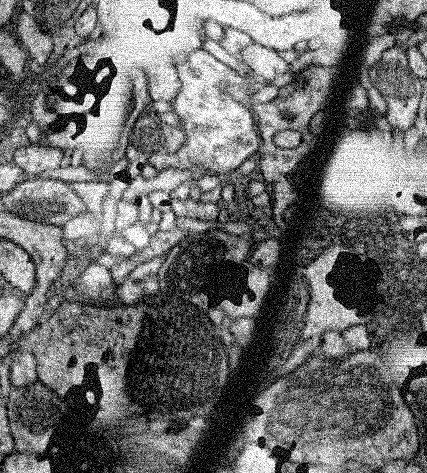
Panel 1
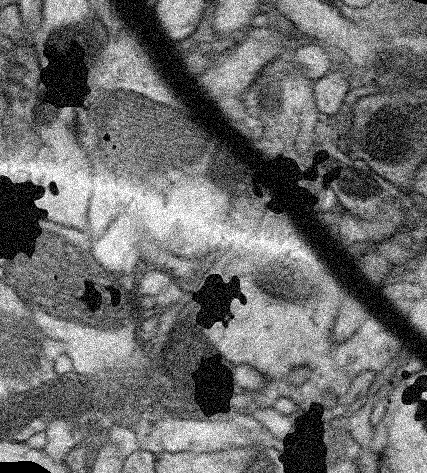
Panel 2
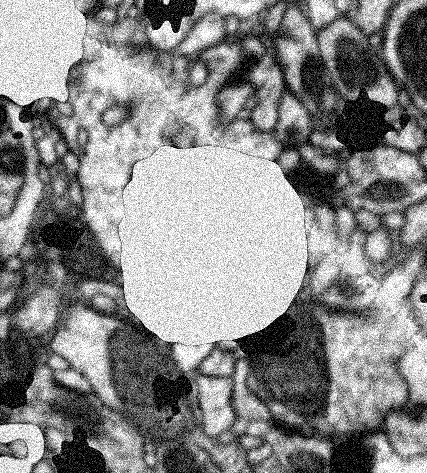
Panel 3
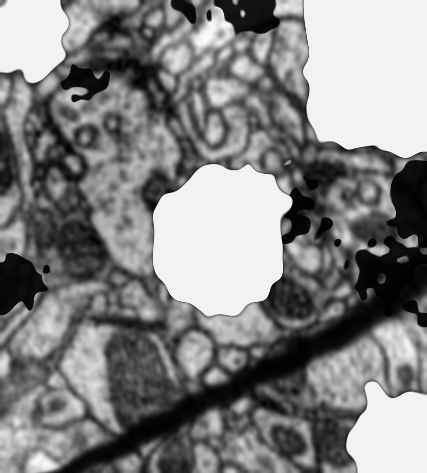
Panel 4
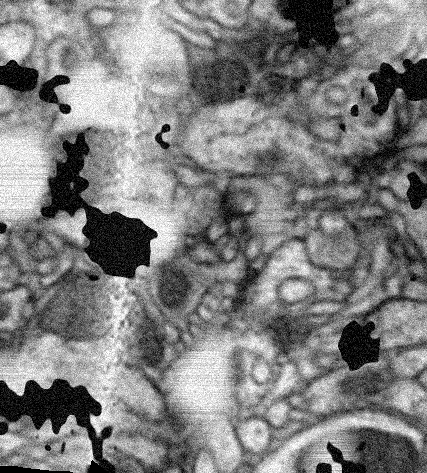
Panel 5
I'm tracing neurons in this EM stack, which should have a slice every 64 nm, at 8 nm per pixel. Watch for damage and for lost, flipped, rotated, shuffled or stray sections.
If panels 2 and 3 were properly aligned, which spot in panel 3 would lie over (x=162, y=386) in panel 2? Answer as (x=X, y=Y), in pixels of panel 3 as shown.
(x=50, y=258)

